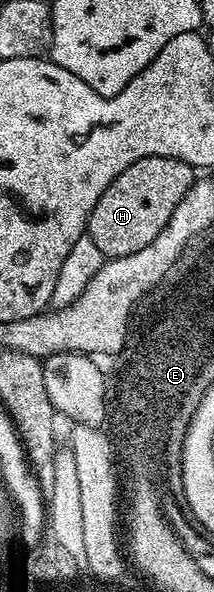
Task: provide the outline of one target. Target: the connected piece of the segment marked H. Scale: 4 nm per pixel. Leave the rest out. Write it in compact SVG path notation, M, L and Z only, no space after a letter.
M165 156L138 158L138 162L126 166L126 170L122 170L122 174L118 174L118 178L114 178L114 182L106 186L102 198L98 198L98 206L94 206L90 214L86 235L93 240L94 245L98 246L105 258L117 260L126 258L126 254L138 254L138 250L150 246L150 242L154 242L154 238L162 234L174 210L178 210L178 204L182 202L182 198L186 198L186 194L197 179L197 173L192 165L178 158Z

